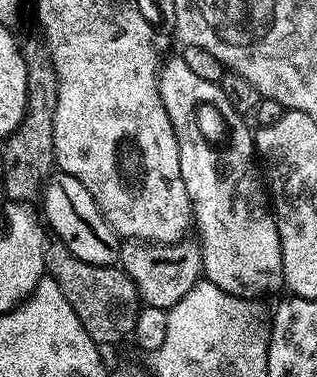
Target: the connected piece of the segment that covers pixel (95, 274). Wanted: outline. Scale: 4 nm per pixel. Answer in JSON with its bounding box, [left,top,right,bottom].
[44,238,140,346]

